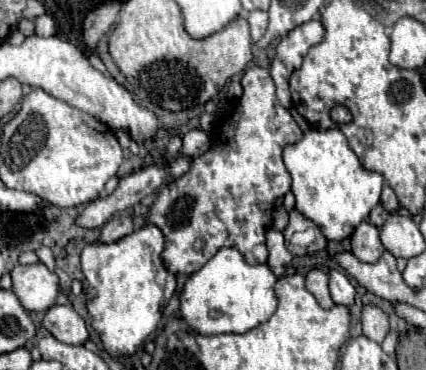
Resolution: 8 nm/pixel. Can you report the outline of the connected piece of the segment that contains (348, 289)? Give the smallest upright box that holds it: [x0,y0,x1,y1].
[329,269,355,305]

